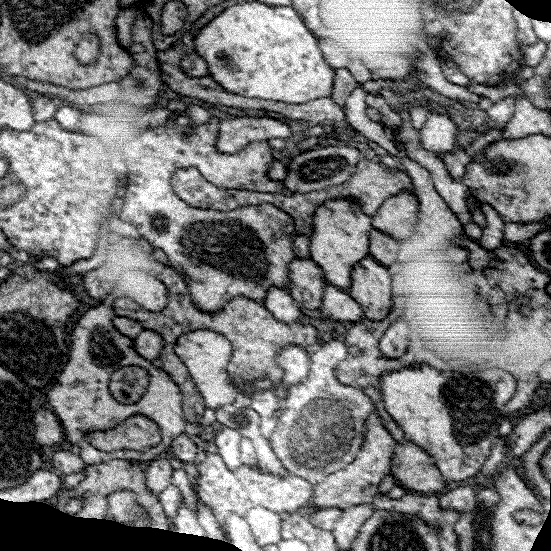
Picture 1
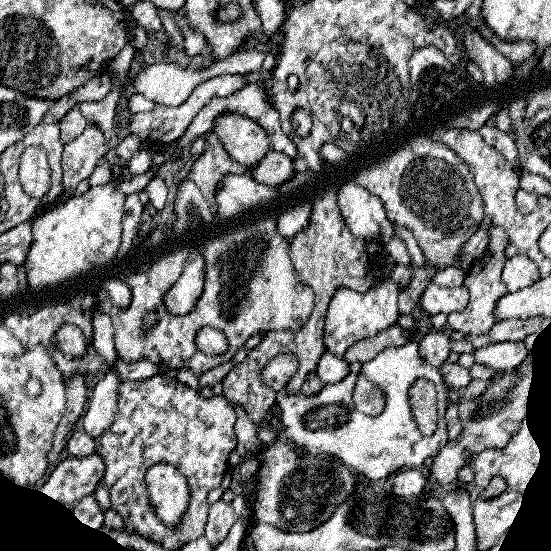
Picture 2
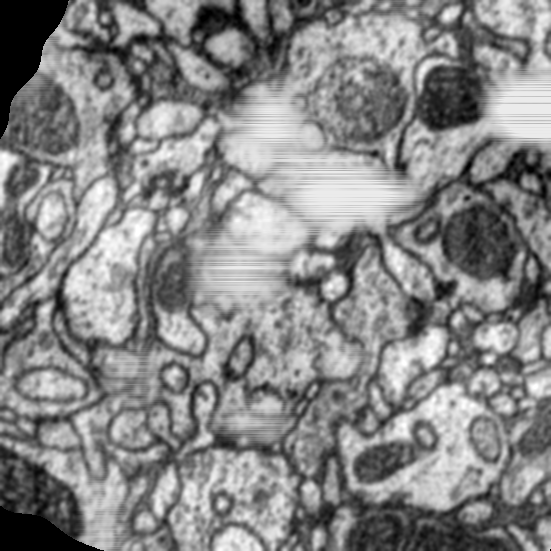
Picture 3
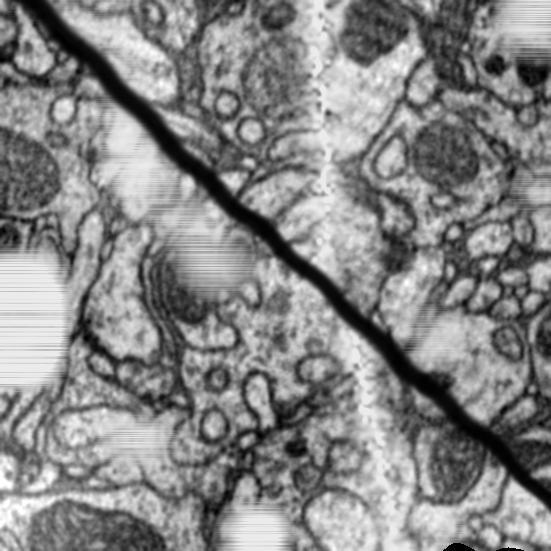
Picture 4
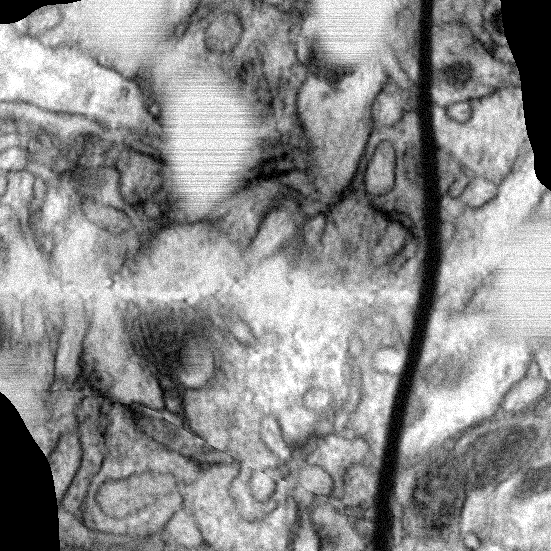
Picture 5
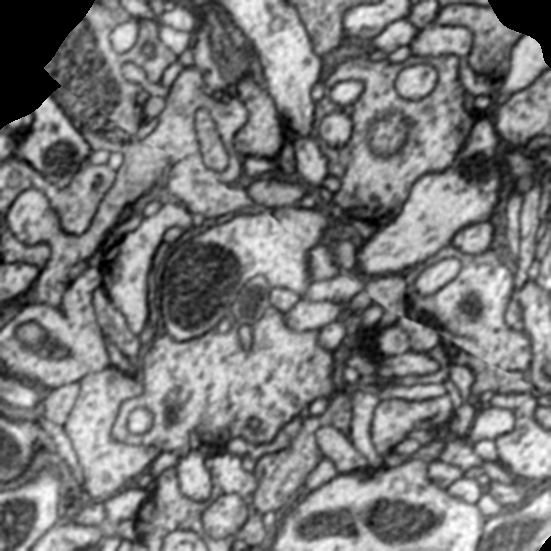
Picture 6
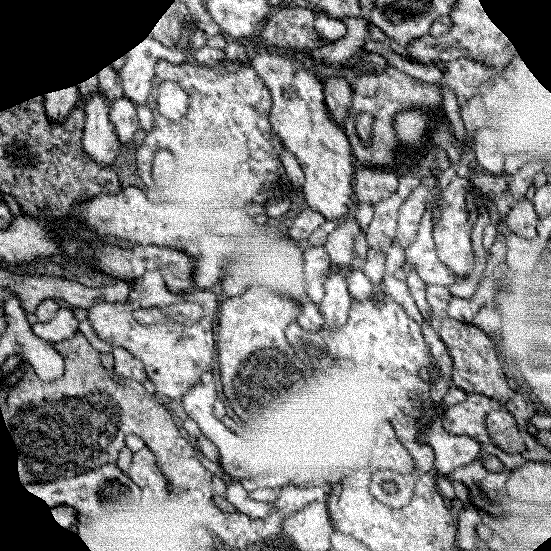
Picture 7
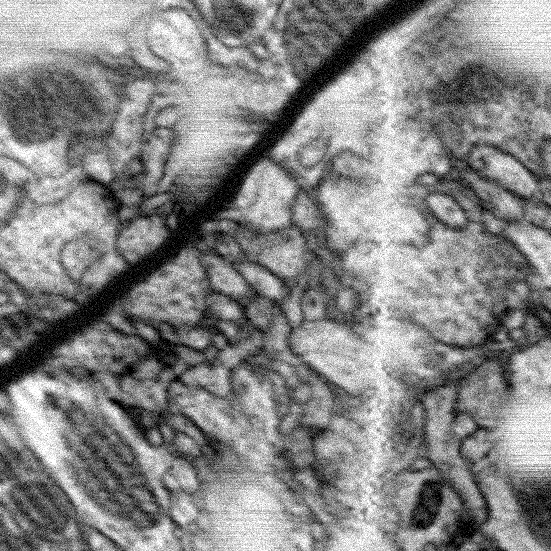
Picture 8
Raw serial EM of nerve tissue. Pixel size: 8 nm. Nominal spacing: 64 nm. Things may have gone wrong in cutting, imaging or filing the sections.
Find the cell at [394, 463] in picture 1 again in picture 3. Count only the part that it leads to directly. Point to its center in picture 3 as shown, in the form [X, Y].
[491, 162]

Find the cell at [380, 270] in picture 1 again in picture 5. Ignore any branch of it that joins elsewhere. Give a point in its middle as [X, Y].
[238, 213]

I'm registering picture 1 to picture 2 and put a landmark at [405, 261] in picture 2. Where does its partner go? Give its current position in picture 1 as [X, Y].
[257, 408]

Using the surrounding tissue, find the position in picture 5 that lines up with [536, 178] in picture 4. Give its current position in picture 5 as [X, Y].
[478, 174]

